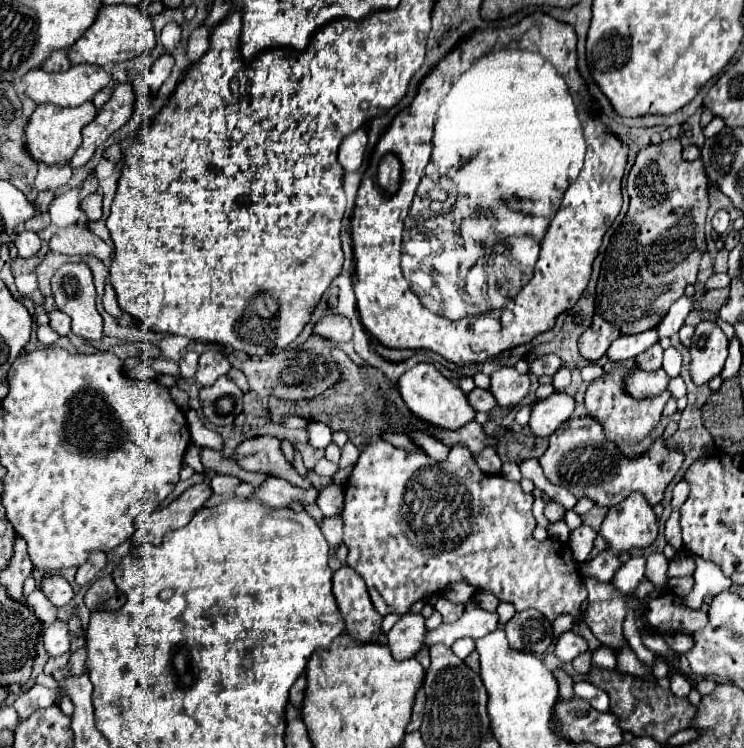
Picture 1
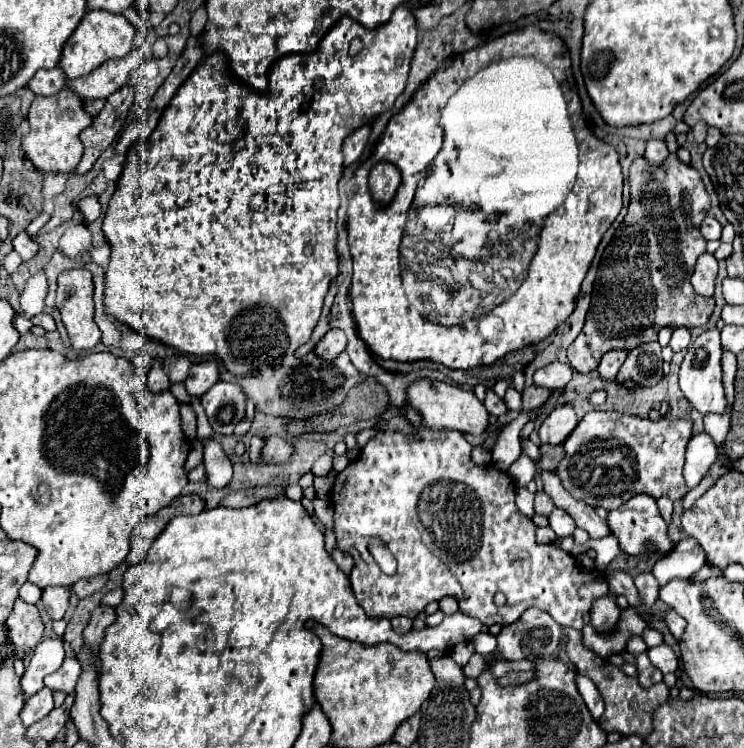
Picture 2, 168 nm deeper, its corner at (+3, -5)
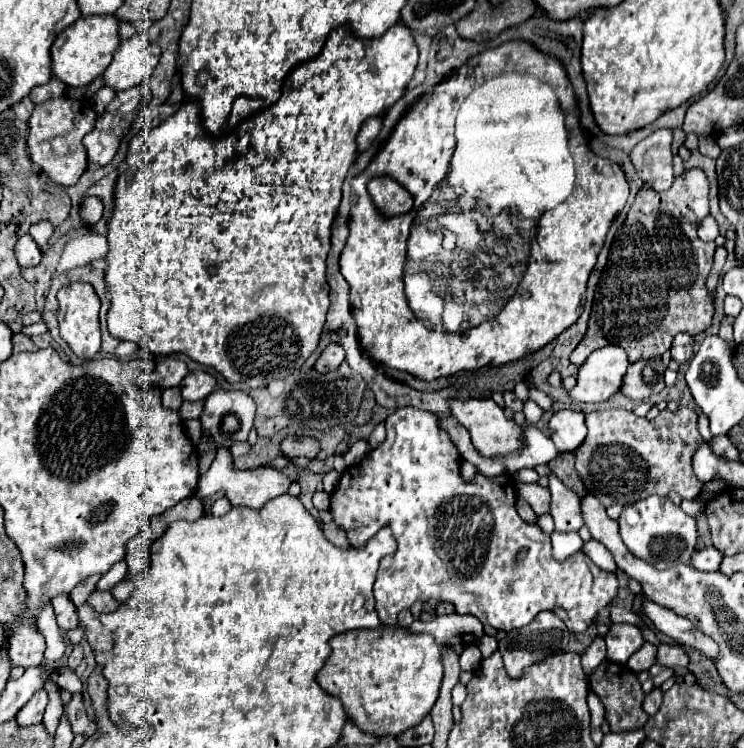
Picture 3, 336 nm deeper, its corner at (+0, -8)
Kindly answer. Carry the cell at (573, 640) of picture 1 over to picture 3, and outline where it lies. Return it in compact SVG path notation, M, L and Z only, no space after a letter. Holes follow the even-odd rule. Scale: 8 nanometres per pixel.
M612 624L604 640L608 646L608 660L616 664L626 664L628 658L644 644L640 628L632 624Z

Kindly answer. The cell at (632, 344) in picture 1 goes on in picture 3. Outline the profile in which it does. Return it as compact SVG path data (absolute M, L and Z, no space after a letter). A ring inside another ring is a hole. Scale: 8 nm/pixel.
M604 346L592 352L578 368L578 384L570 396L578 402L604 402L622 386L628 356L620 346Z

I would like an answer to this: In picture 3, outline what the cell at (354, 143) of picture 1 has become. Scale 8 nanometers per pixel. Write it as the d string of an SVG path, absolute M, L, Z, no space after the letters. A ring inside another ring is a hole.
M372 116L370 120L366 120L360 128L360 134L358 134L358 152L364 152L370 148L370 144L374 142L374 138L380 134L380 128L382 128L382 116Z

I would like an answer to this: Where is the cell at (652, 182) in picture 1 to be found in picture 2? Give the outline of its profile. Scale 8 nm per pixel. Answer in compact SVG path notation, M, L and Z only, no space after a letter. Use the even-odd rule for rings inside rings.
M669 153L663 165L647 165L645 157L637 157L631 165L631 203L629 211L607 245L593 285L591 309L579 337L567 349L569 365L577 373L591 373L597 369L601 355L611 349L635 349L643 343L657 341L657 333L665 325L673 327L701 327L713 313L715 303L695 295L691 287L691 275L697 257L705 251L707 241L699 231L701 221L709 211L709 195L701 181L701 175L691 165L683 165L675 153Z

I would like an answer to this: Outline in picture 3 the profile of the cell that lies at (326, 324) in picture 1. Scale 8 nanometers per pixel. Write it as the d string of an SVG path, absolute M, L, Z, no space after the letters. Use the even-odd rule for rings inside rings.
M330 344L322 354L320 358L316 360L314 364L314 370L320 372L320 374L326 374L326 372L334 372L342 362L344 362L344 348L338 346L338 344Z

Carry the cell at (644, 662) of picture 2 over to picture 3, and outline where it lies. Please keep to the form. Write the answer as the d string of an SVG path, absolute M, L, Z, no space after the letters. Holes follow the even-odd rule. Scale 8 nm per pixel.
M654 688L654 690L644 698L644 710L646 710L646 714L654 716L654 712L658 712L660 704L662 704L662 690L660 690L660 688Z

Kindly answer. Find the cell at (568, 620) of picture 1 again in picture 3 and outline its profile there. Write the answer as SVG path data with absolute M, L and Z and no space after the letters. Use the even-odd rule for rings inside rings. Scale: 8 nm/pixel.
M604 660L590 676L590 684L592 684L592 692L600 698L600 702L604 704L606 710L606 722L610 726L612 732L624 732L624 730L636 730L642 728L648 720L648 714L642 710L642 700L644 700L644 692L640 688L638 678L634 676L634 672L624 666L624 664L614 664L610 660Z

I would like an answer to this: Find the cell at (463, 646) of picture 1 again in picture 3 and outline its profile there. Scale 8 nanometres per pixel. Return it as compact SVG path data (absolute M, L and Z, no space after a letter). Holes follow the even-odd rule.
M472 644L472 646L468 646L468 648L462 652L462 656L460 656L460 666L462 666L462 670L474 670L474 668L480 664L480 660L482 660L480 650L478 650L476 644Z

